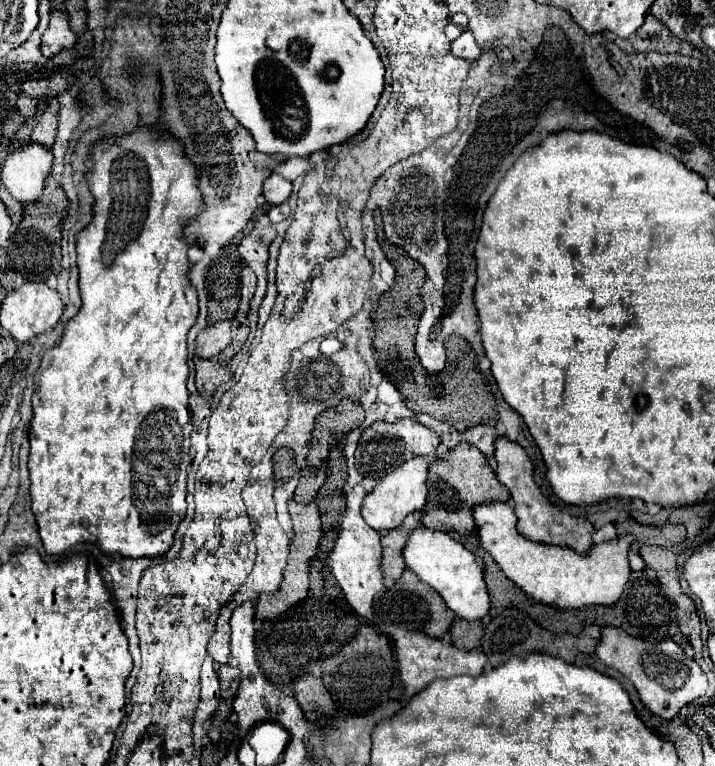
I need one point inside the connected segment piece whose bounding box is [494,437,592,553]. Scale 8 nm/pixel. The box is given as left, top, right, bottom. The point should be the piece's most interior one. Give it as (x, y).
(542, 522)

